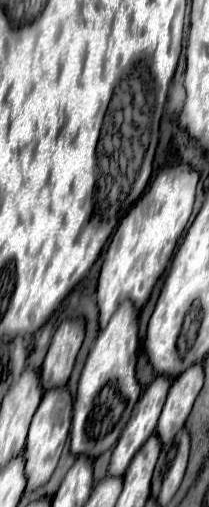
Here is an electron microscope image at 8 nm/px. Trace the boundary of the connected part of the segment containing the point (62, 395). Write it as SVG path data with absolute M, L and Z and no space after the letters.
M66 386L62 388L50 388L44 392L42 402L32 418L30 430L28 430L28 440L26 440L26 476L28 476L28 486L26 490L36 490L38 486L46 484L48 478L52 476L56 462L60 458L60 452L64 448L64 442L68 438L70 430L70 420L72 420L72 396Z

